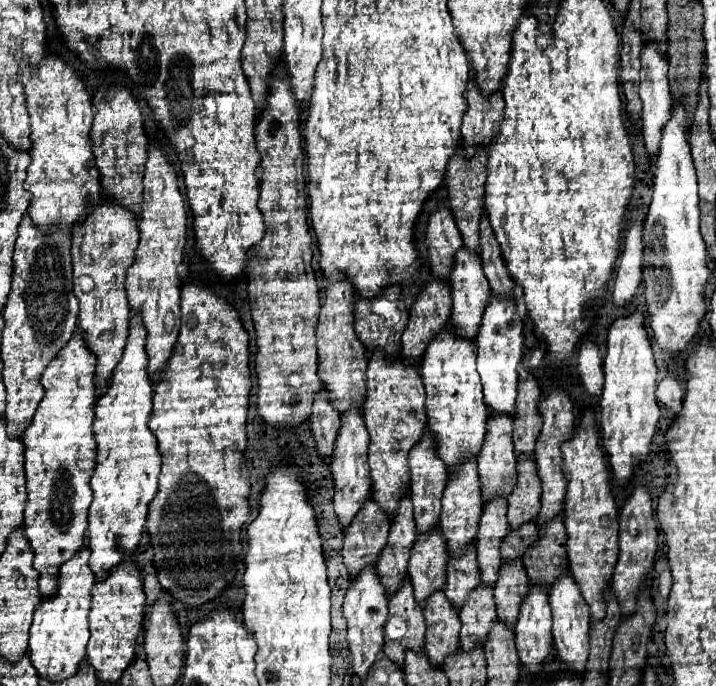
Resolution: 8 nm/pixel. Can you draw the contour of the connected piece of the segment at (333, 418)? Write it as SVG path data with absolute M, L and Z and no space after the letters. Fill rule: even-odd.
M321 389L315 395L315 403L313 403L311 433L313 433L315 445L317 445L317 453L325 463L331 463L339 427L341 427L341 417L337 417L337 411L331 407L327 391Z

